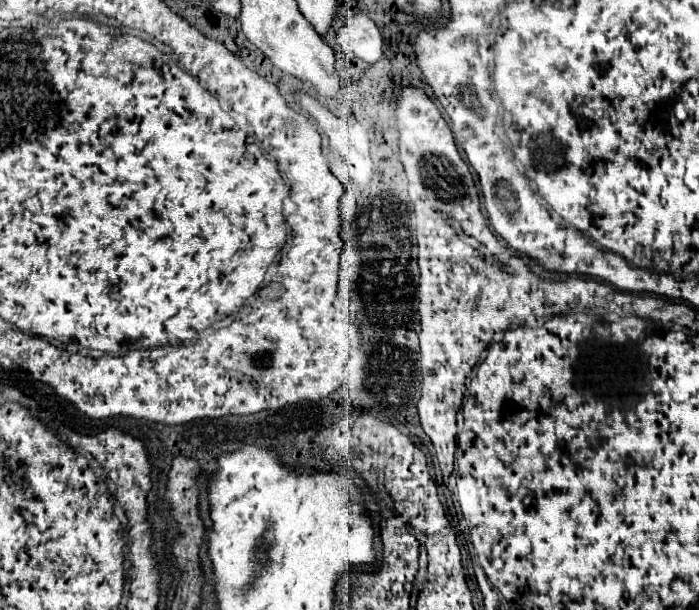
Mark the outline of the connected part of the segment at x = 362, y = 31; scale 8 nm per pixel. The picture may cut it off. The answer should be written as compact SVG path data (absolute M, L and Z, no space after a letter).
M356 14L348 22L348 28L354 56L368 64L376 64L382 58L382 34L376 24L366 14Z

